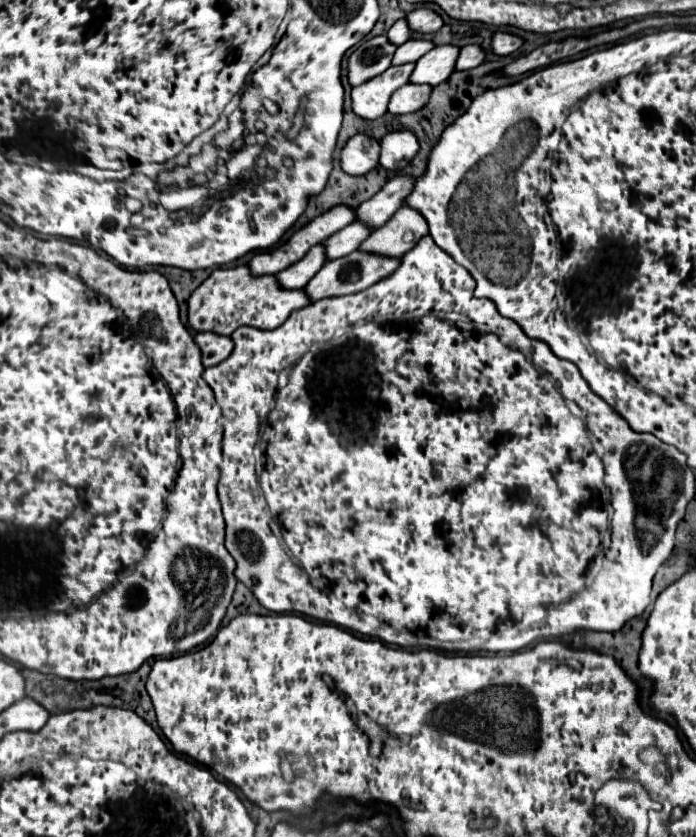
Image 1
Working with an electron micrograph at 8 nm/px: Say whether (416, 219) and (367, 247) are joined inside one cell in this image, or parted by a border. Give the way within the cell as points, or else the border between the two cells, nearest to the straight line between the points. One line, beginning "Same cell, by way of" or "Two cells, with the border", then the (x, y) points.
Same cell, by way of (373, 243)

